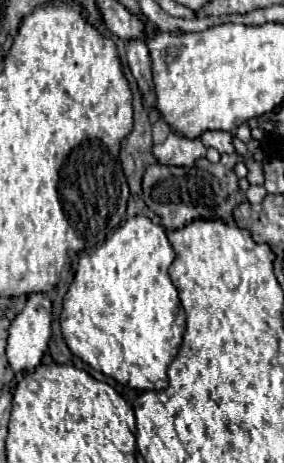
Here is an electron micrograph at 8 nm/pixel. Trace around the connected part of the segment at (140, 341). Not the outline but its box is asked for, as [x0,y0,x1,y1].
[59,216,186,390]

